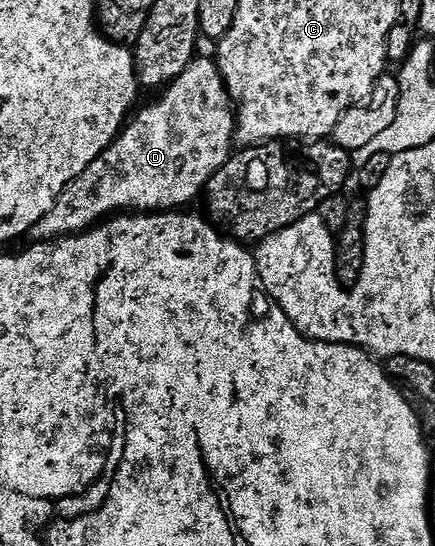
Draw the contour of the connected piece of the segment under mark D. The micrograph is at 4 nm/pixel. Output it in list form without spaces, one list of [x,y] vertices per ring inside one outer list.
[[[192,63],[188,65],[186,71],[182,73],[180,77],[176,77],[174,81],[170,82],[166,92],[167,91],[168,93],[165,94],[160,101],[155,101],[148,107],[147,113],[141,114],[135,122],[132,120],[130,124],[120,132],[119,136],[112,141],[111,146],[108,147],[105,152],[76,179],[76,181],[69,183],[69,187],[65,187],[65,191],[57,199],[57,203],[31,228],[30,236],[34,238],[36,242],[51,243],[60,237],[78,235],[92,228],[96,223],[118,214],[120,211],[175,211],[180,207],[190,206],[187,204],[189,204],[198,193],[200,196],[200,193],[206,190],[208,183],[211,182],[212,175],[232,156],[233,148],[231,149],[231,141],[233,145],[237,137],[237,119],[233,114],[231,101],[228,94],[225,92],[225,86],[220,78],[219,70],[214,64],[198,65],[198,63]]]

